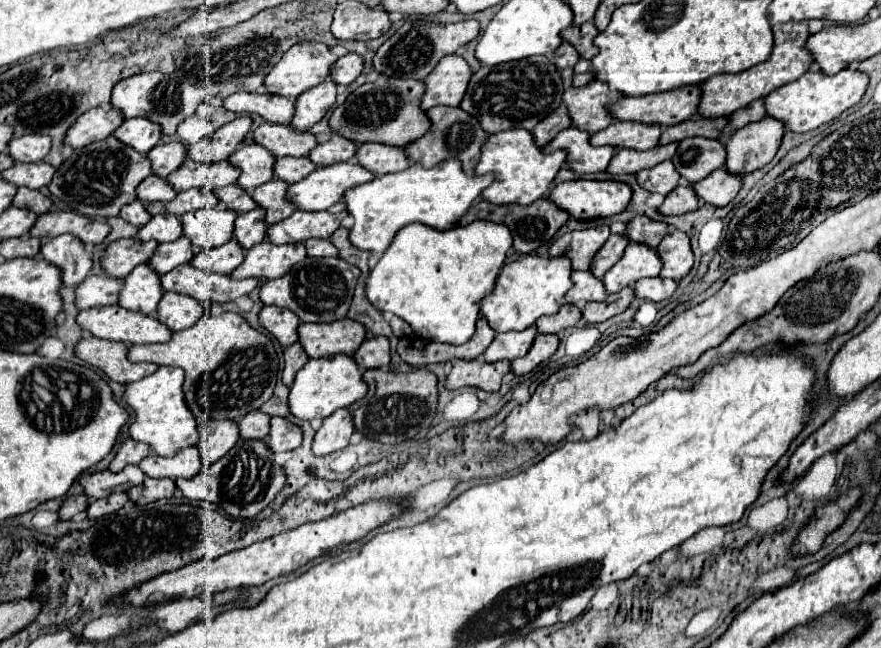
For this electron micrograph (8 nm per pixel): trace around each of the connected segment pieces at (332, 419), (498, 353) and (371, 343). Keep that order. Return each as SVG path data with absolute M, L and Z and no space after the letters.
M338 409L330 417L326 417L322 427L316 431L312 451L316 455L328 455L334 451L342 451L348 445L352 433L354 433L354 421L352 421L350 411Z
M528 327L524 331L498 333L496 339L490 343L488 351L484 353L484 359L488 363L494 363L494 361L500 361L500 359L514 361L516 357L524 357L530 351L536 335L538 335L536 327Z
M372 337L366 339L358 353L354 353L360 369L386 369L390 365L390 341L388 337Z

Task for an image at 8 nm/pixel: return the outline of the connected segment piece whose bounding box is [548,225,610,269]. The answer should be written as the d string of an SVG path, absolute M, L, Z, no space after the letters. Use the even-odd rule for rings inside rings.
M598 225L584 231L568 231L558 237L552 247L550 255L566 255L572 261L572 269L588 269L594 255L602 249L606 239L610 237L608 225Z

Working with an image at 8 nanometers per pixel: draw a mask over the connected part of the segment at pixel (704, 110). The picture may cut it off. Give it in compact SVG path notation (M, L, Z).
M790 21L790 23L778 23L772 27L774 31L774 51L768 61L758 63L746 71L740 73L726 73L720 77L712 77L712 81L704 81L700 85L702 89L702 101L700 101L700 117L726 117L738 111L740 107L746 107L754 99L766 97L774 89L796 81L802 77L812 65L814 65L814 55L808 53L806 41L810 37L808 21Z

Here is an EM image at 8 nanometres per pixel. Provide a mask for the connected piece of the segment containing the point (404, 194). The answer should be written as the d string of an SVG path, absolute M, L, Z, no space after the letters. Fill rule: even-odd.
M456 159L442 161L436 167L424 169L420 163L412 163L408 169L388 175L378 175L374 181L348 189L344 201L348 213L354 217L354 227L350 229L350 241L358 249L368 249L376 255L382 255L396 233L408 223L424 223L434 229L450 229L460 217L470 209L474 199L492 185L494 173L488 175L468 175L462 169L462 163Z

